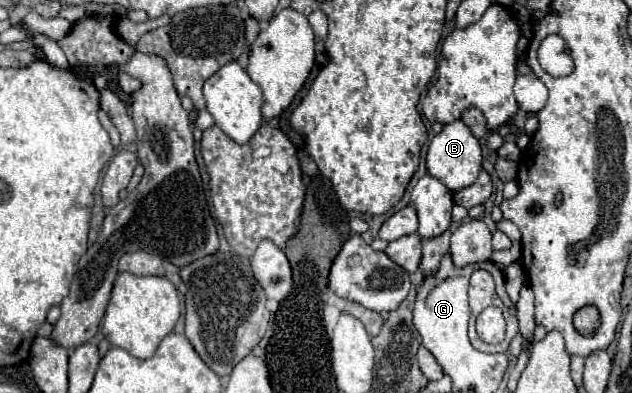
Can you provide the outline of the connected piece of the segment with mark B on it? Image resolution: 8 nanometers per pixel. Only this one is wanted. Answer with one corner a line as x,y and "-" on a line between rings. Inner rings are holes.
454,121
454,123
444,125
442,131
430,141
428,155
426,155
426,169
432,177
440,179
450,191
458,191
462,187
472,185
482,169
480,141
472,135
472,131
462,121

